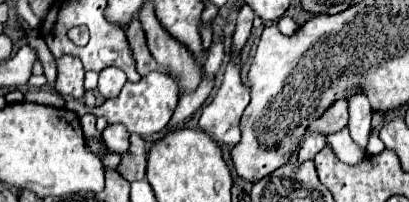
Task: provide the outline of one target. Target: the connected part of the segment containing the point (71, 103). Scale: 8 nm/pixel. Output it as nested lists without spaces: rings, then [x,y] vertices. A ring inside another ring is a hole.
[[[150,72],[144,78],[140,78],[140,82],[136,82],[136,84],[126,82],[126,86],[122,88],[122,92],[118,94],[116,100],[110,98],[102,106],[89,108],[82,101],[69,98],[66,109],[74,112],[78,117],[87,113],[92,113],[96,117],[104,116],[112,124],[116,124],[116,122],[124,124],[130,134],[150,138],[168,126],[168,122],[176,110],[176,104],[178,104],[178,86],[176,86],[174,78],[170,78],[168,74],[162,74],[162,72]]]

